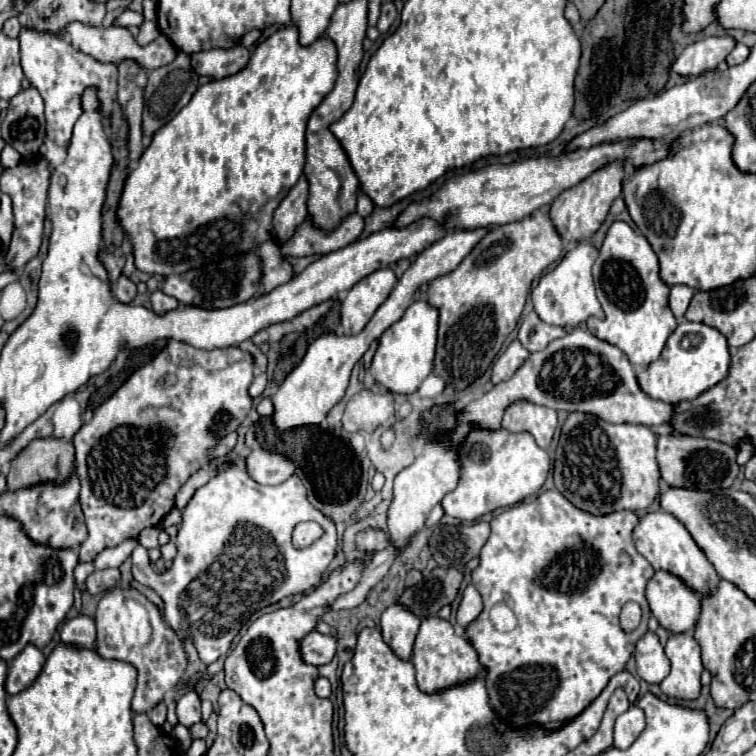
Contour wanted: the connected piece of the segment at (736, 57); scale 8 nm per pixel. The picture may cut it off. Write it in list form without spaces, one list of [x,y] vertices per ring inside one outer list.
[[[738,43],[736,49],[726,57],[726,63],[728,63],[728,65],[738,65],[738,63],[742,63],[742,61],[748,57],[748,53],[750,53],[750,49],[748,49],[746,45]]]

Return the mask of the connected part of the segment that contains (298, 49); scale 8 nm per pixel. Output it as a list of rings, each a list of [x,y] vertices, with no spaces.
[[[288,23],[286,27],[278,29],[274,35],[270,35],[266,41],[262,41],[254,53],[250,55],[248,65],[238,71],[236,75],[224,77],[224,79],[214,79],[202,87],[198,87],[198,91],[194,93],[194,97],[190,99],[190,103],[172,119],[168,121],[164,127],[160,127],[154,137],[150,147],[144,151],[138,167],[134,171],[130,171],[126,185],[124,185],[124,193],[120,199],[120,207],[118,207],[118,217],[120,223],[124,227],[126,233],[130,233],[132,237],[132,247],[134,247],[134,257],[136,257],[136,267],[144,273],[150,275],[170,275],[170,273],[184,273],[188,269],[192,269],[192,259],[190,257],[198,257],[198,263],[202,265],[204,259],[212,261],[214,257],[218,257],[218,253],[240,253],[244,249],[256,249],[260,241],[266,239],[274,239],[274,227],[272,227],[272,213],[274,209],[280,205],[280,201],[288,195],[288,191],[296,185],[298,177],[302,175],[304,163],[306,163],[306,123],[310,113],[322,103],[322,99],[330,93],[330,89],[334,87],[334,81],[338,77],[338,69],[336,69],[336,45],[332,39],[328,37],[320,37],[316,39],[312,45],[304,47],[298,43],[298,27],[296,23]]]

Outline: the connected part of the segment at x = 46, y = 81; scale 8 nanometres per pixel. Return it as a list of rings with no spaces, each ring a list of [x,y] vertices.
[[[22,27],[20,35],[20,64],[28,81],[40,91],[46,105],[46,135],[54,145],[68,147],[72,139],[72,127],[82,115],[82,95],[86,89],[96,89],[100,113],[110,115],[116,101],[118,71],[114,63],[100,63],[94,57],[72,49],[66,39],[50,31],[38,31]]]

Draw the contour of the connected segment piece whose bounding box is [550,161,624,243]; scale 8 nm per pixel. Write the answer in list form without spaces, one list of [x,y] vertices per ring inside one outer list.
[[[612,161],[602,169],[594,171],[592,175],[588,175],[578,185],[562,191],[550,205],[550,217],[558,233],[572,243],[590,239],[596,233],[596,229],[602,225],[604,217],[608,215],[612,201],[622,195],[622,179],[624,179],[624,161]]]

